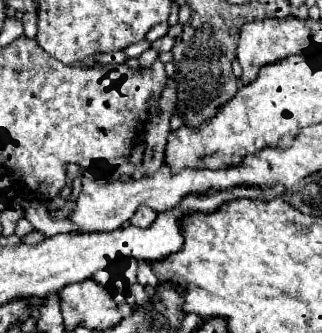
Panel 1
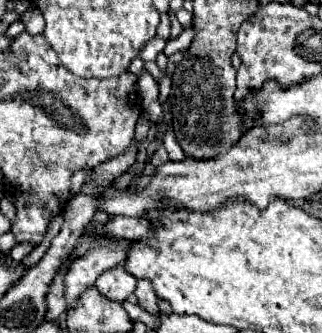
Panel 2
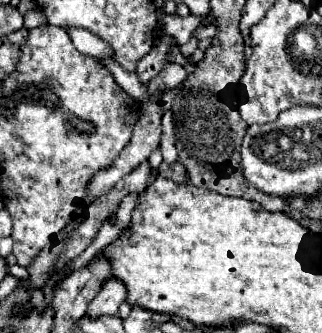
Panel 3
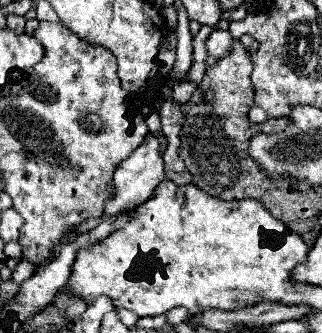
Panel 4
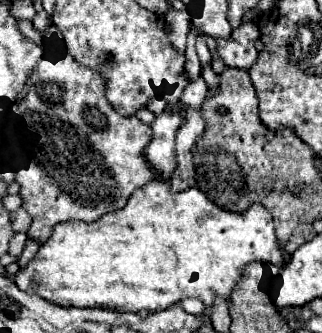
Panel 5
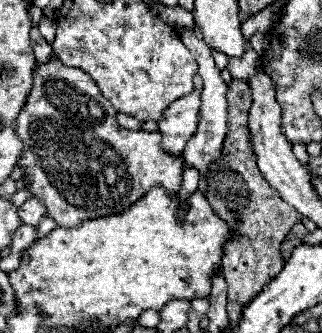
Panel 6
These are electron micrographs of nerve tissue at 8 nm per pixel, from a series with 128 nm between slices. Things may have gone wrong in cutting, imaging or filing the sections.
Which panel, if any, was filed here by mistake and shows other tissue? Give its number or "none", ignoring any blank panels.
none

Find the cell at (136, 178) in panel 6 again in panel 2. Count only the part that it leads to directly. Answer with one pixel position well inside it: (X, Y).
(35, 122)

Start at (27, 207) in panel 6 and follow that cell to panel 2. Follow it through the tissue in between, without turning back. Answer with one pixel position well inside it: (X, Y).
(0, 226)

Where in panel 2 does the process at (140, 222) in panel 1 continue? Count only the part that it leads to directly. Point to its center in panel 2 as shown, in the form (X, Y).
(120, 227)

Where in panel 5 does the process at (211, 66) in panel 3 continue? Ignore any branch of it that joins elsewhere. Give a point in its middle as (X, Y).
(238, 161)

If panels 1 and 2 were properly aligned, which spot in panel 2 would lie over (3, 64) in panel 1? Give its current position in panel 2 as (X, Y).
(3, 64)

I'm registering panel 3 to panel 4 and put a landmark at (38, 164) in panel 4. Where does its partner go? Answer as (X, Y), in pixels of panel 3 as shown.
(38, 164)

